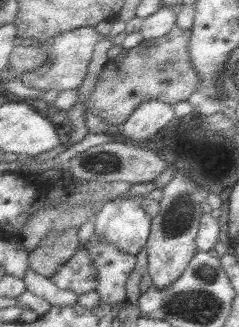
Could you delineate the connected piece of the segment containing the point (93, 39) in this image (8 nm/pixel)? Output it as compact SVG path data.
M83 27L59 33L56 37L49 40L49 49L54 51L50 66L44 73L32 70L20 75L22 82L27 87L33 87L36 90L44 89L78 89L84 79L88 77L88 69L94 57L94 49L100 43L100 39L104 36L97 30L97 27Z

